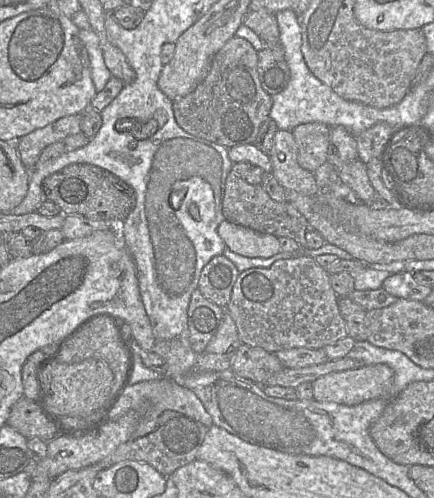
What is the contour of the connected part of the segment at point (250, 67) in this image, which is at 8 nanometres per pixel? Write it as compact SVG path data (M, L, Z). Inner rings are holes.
M235 35L215 54L205 79L188 95L173 100L173 111L177 124L184 131L229 149L254 144L262 123L270 114L272 104L272 96L263 89L259 79L258 52L249 41Z

